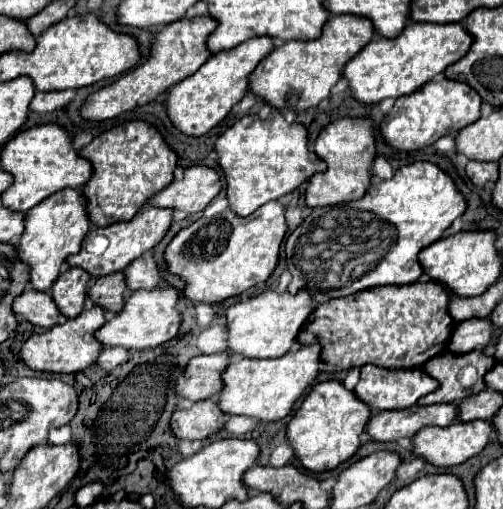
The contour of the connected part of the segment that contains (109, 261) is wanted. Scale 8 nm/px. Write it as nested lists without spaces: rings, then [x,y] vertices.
[[[145,206],[141,212],[137,212],[127,222],[117,222],[117,224],[111,224],[111,226],[105,226],[105,228],[93,228],[95,234],[103,234],[103,236],[109,238],[109,248],[101,256],[89,254],[85,248],[81,248],[79,254],[73,254],[73,256],[67,258],[67,264],[83,268],[91,276],[95,276],[95,278],[111,274],[111,272],[121,272],[121,270],[127,268],[129,262],[133,262],[135,258],[143,256],[147,250],[151,250],[153,246],[157,246],[163,240],[163,236],[167,234],[167,230],[171,228],[171,222],[173,222],[173,210]]]

